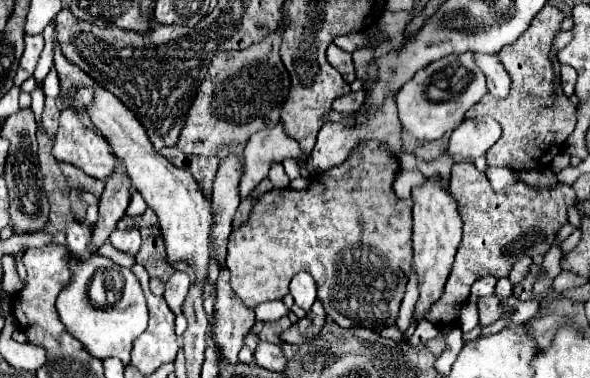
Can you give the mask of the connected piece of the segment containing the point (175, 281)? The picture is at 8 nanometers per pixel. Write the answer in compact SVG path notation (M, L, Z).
M173 272L173 276L169 278L169 282L165 284L165 300L171 308L173 314L181 314L183 312L183 302L187 298L189 292L189 276L185 272Z

